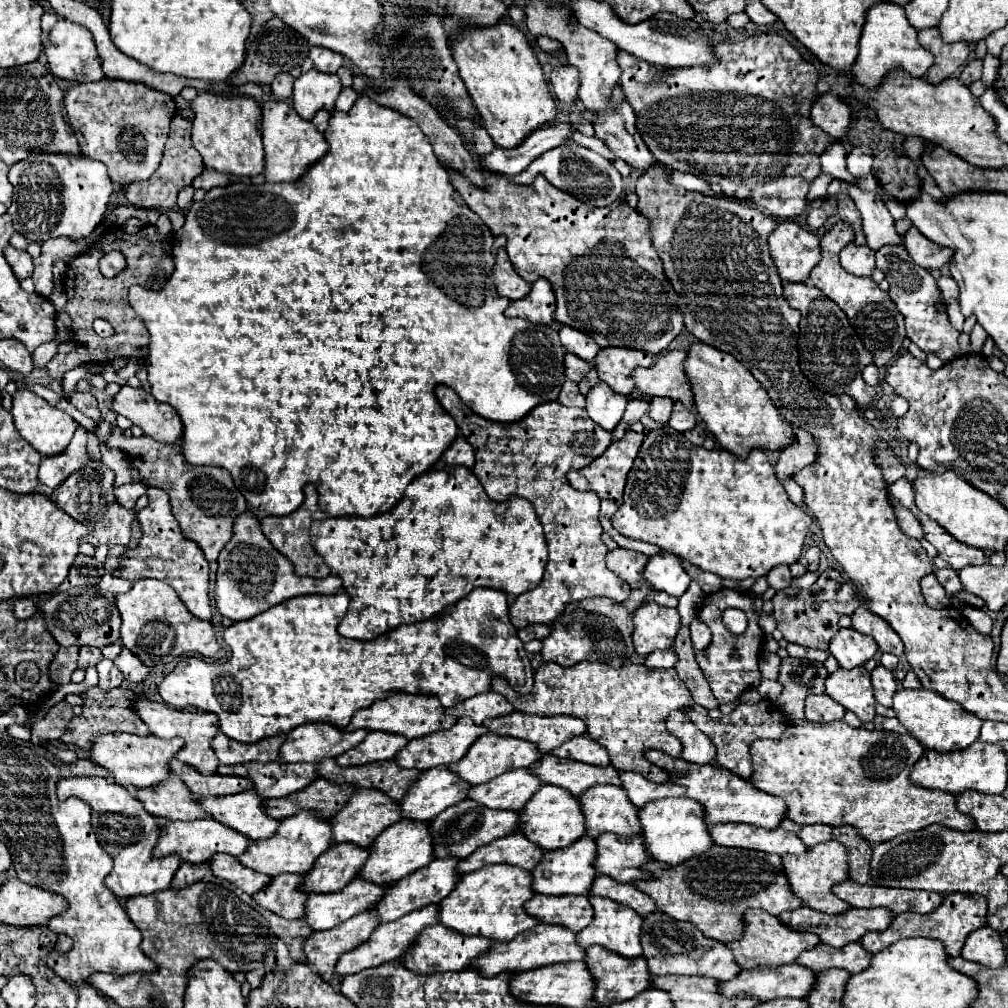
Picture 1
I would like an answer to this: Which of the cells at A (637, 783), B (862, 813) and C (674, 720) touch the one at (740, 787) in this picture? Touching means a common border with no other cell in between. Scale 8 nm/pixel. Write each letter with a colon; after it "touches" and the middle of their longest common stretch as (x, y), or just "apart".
A: touches (680, 784)
B: touches (771, 795)
C: touches (697, 762)

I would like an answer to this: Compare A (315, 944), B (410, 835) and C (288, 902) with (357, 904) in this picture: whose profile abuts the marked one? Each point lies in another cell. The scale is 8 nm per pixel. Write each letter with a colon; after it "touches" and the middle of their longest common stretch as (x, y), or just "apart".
A: touches (344, 921)
B: touches (371, 880)
C: touches (305, 905)

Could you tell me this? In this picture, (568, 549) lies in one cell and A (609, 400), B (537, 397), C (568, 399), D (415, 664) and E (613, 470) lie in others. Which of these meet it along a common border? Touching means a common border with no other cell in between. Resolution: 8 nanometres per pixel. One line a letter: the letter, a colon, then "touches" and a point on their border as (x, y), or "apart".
A: touches (595, 422)
B: touches (477, 412)
C: touches (569, 406)
D: touches (509, 616)
E: touches (582, 468)

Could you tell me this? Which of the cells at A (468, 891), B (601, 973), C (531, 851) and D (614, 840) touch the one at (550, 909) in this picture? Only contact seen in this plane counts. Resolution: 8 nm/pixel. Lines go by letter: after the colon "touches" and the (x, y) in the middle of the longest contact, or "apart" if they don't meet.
A: touches (528, 913)
B: apart
C: apart
D: apart

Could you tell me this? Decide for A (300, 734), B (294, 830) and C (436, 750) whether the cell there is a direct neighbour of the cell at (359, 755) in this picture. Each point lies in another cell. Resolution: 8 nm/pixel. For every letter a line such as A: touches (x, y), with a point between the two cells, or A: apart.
A: touches (354, 746)
B: apart
C: touches (401, 748)

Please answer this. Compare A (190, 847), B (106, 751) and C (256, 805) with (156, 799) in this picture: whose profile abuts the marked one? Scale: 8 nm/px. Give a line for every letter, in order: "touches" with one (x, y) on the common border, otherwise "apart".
A: touches (184, 820)
B: touches (156, 784)
C: touches (204, 808)

